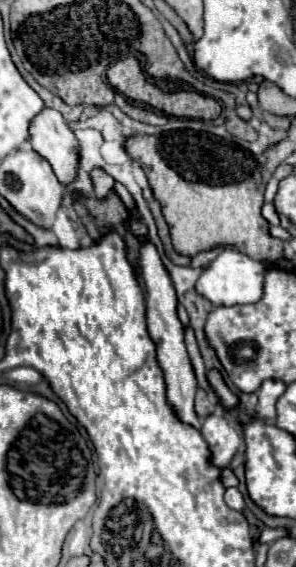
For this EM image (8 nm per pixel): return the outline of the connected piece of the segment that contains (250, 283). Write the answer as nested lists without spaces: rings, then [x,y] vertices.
[[[224,250],[208,268],[200,274],[196,290],[208,298],[214,306],[236,306],[236,304],[256,304],[264,296],[264,276],[268,272],[268,262],[254,260],[238,250]]]

